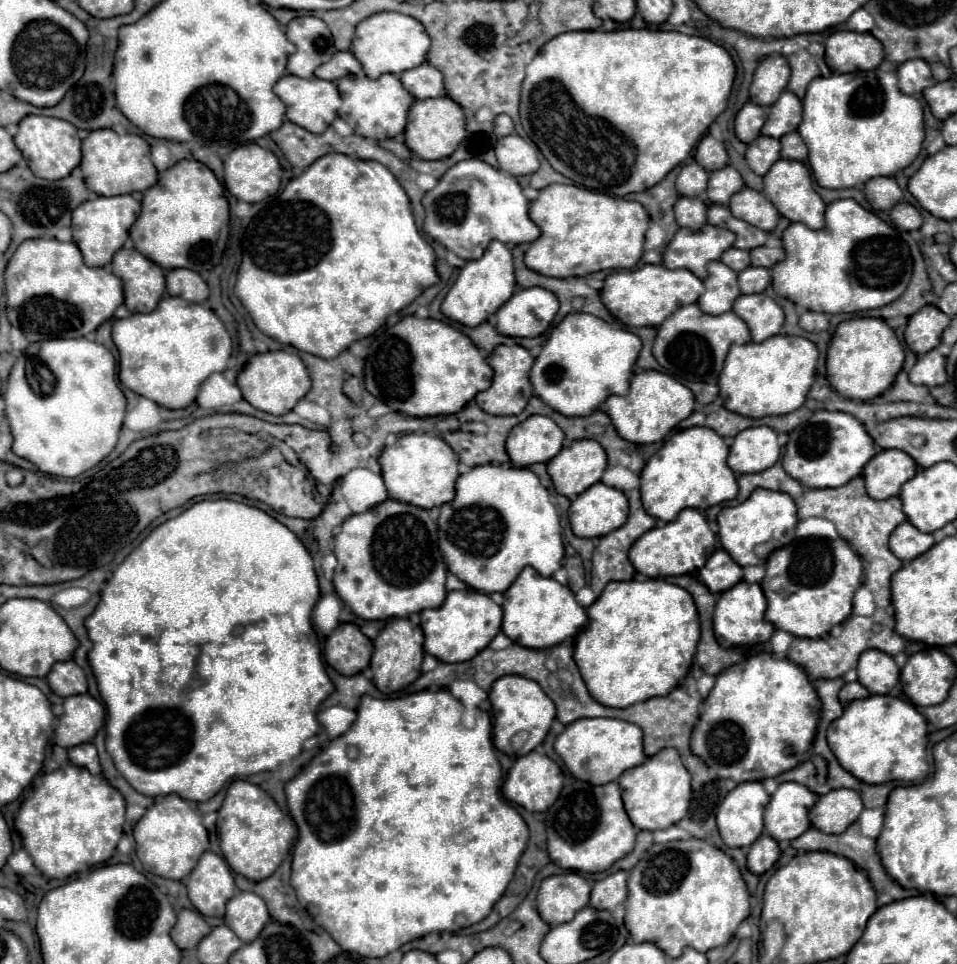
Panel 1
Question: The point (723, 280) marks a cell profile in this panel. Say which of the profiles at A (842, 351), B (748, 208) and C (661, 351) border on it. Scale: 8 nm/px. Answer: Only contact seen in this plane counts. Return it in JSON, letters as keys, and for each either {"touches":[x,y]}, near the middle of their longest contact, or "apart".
{"A":"apart","B":"apart","C":{"touches":[711,314]}}

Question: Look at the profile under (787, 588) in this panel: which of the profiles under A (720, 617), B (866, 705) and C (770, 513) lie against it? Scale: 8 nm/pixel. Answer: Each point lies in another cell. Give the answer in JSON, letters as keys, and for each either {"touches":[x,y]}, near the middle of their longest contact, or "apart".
{"A":{"touches":[765,608]},"B":"apart","C":{"touches":[779,548]}}

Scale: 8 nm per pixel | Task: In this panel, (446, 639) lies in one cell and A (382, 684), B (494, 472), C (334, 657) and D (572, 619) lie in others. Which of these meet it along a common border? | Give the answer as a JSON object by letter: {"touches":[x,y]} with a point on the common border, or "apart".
{"A":{"touches":[423,639]},"B":{"touches":[479,591]},"C":"apart","D":{"touches":[502,619]}}

